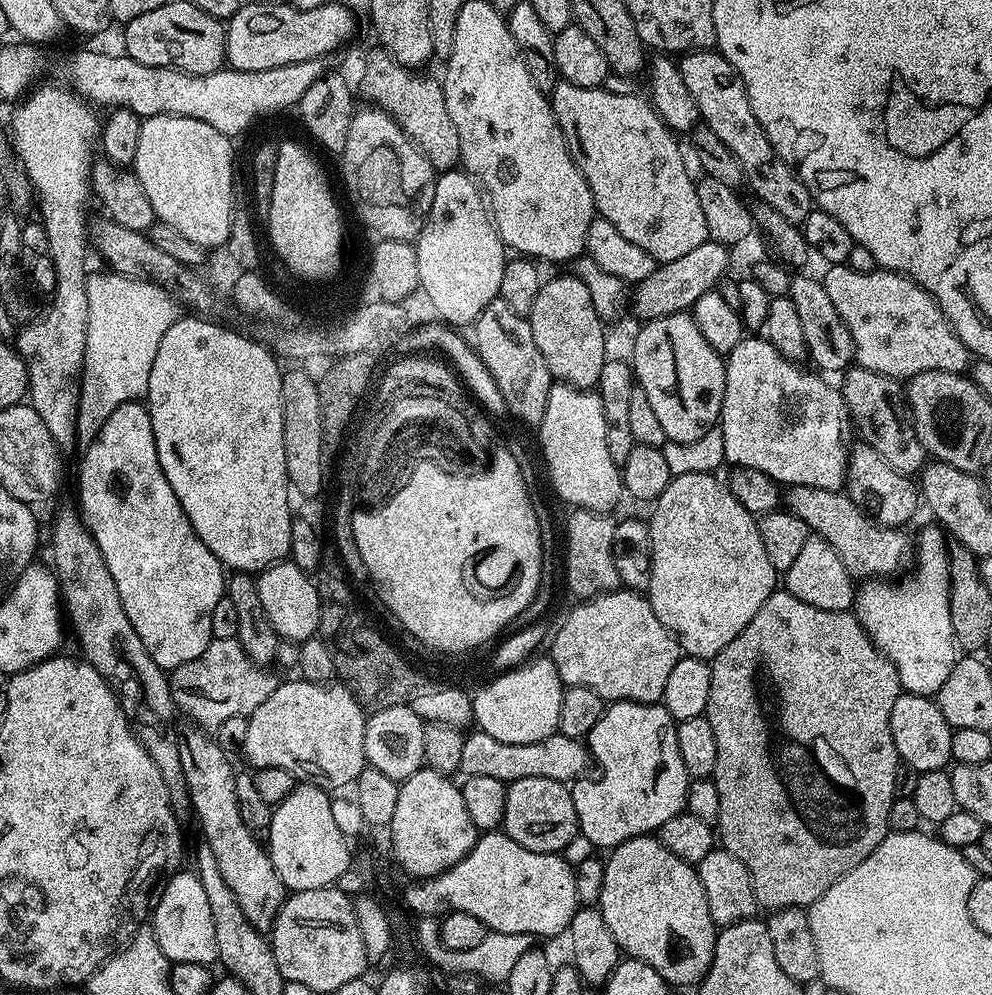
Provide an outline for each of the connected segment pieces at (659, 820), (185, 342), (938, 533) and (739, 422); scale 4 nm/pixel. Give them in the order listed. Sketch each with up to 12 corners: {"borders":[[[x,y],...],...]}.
{"borders":[[[618,700],[571,785],[579,835],[611,850],[685,811],[663,703]],[[162,334],[158,462],[225,569],[289,559],[282,368]],[[916,536],[911,572],[865,581],[856,619],[898,670],[933,697],[958,645],[947,539]],[[767,338],[727,353],[725,461],[841,491],[839,387]]]}

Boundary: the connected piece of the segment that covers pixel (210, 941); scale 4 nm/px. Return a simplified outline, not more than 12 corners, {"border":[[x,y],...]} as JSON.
{"border":[[195,871],[155,897],[150,931],[172,963],[217,963],[214,914]]}

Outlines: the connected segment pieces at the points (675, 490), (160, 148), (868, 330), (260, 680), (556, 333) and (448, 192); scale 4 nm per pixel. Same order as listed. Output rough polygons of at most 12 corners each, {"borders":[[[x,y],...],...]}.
{"borders":[[[711,472],[647,521],[646,593],[707,661],[778,588],[757,517]],[[185,116],[140,125],[157,221],[205,250],[232,232],[232,144]],[[823,270],[855,363],[963,373],[968,348],[909,276]],[[235,640],[171,669],[172,701],[205,730],[251,716],[282,682]],[[578,277],[545,279],[527,316],[553,381],[595,389],[605,321]],[[439,177],[414,243],[439,319],[497,299],[506,249],[472,192]]]}

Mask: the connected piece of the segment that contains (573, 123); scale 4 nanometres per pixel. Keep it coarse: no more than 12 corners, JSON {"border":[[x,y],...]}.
{"border":[[645,97],[550,103],[599,219],[660,264],[708,239],[679,139]]}

